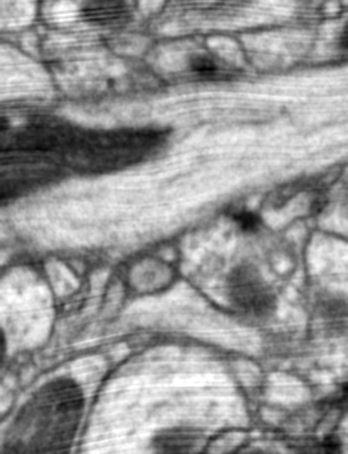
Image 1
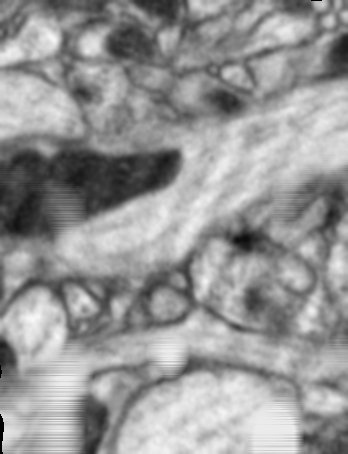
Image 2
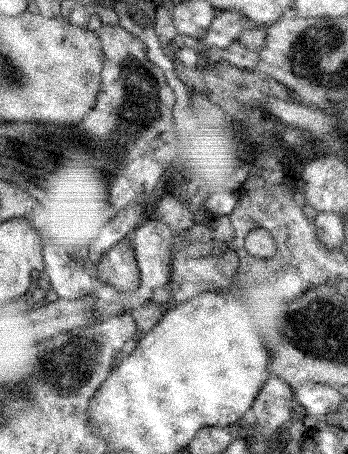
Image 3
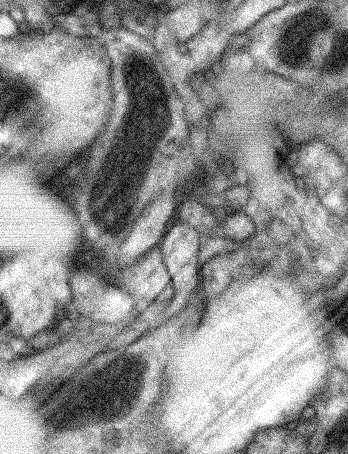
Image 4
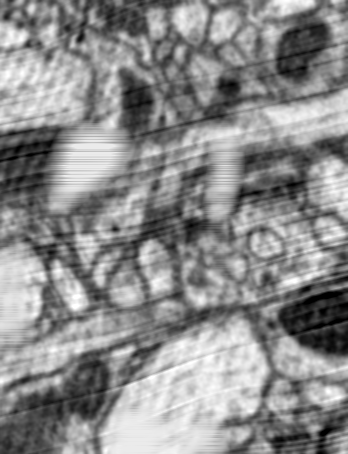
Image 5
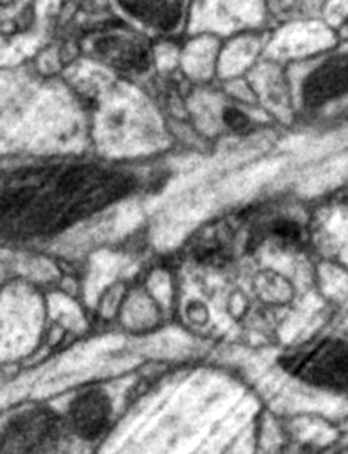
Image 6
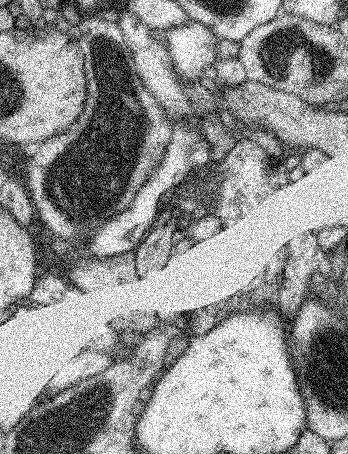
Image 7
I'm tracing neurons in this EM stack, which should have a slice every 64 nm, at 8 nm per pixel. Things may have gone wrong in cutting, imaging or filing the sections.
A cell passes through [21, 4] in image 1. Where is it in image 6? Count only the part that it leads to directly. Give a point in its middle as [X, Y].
[7, 52]

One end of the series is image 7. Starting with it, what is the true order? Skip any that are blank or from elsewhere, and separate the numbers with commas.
7, 4, 3, 5, 6, 2, 1

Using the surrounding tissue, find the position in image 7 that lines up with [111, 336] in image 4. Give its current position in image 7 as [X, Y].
[92, 362]

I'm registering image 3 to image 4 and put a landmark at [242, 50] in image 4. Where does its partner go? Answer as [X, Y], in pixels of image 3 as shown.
[246, 51]

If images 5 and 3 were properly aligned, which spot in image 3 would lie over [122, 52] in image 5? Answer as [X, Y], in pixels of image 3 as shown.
[130, 43]

